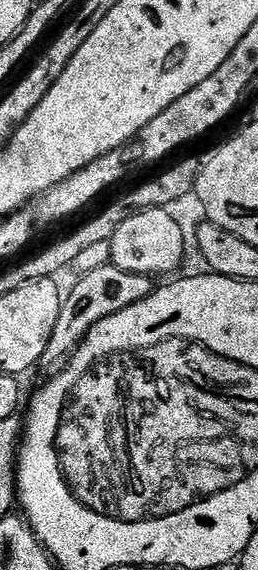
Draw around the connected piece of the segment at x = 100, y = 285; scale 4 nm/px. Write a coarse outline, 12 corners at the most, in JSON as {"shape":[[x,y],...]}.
{"shape":[[113,265],[65,292],[40,367],[57,373],[104,317],[156,290]]}

